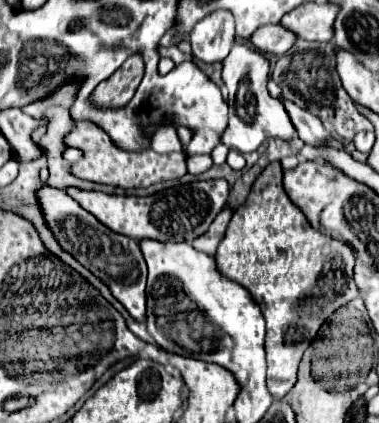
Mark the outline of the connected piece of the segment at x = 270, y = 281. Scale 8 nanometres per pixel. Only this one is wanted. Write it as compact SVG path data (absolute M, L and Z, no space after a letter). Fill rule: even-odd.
M279 161L269 163L257 181L251 187L247 201L237 207L227 227L225 237L221 239L215 259L219 261L219 271L229 279L235 279L255 297L259 303L263 317L267 321L267 337L265 337L265 351L267 351L267 387L273 397L285 397L293 385L297 383L297 367L305 353L305 349L313 343L321 325L343 305L359 295L353 283L353 249L349 243L341 239L333 239L327 233L313 229L301 209L289 199L283 189L283 169ZM331 273L343 273L343 281L329 283L325 277Z

